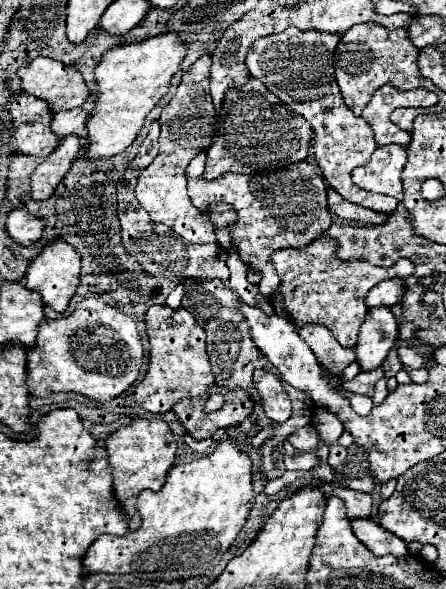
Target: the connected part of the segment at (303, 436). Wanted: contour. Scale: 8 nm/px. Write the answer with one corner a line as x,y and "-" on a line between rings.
306,425
300,431
296,431
294,435
290,435
288,441
292,443
292,447
296,451
306,453
306,451
314,451
320,445
320,435
318,435
318,431
312,425

